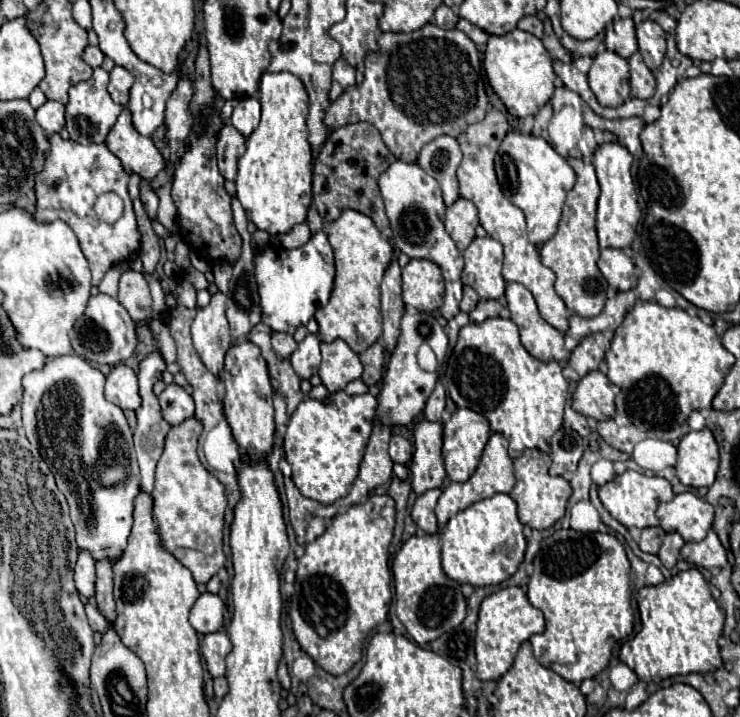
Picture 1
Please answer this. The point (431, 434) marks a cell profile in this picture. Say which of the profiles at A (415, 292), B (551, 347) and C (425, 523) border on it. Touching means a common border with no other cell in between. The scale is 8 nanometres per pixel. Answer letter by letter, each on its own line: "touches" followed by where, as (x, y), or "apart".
A: apart
B: apart
C: touches (429, 489)

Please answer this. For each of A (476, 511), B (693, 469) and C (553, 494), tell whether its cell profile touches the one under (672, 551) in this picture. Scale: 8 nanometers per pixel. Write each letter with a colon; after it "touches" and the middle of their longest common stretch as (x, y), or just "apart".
A: apart
B: apart
C: apart

